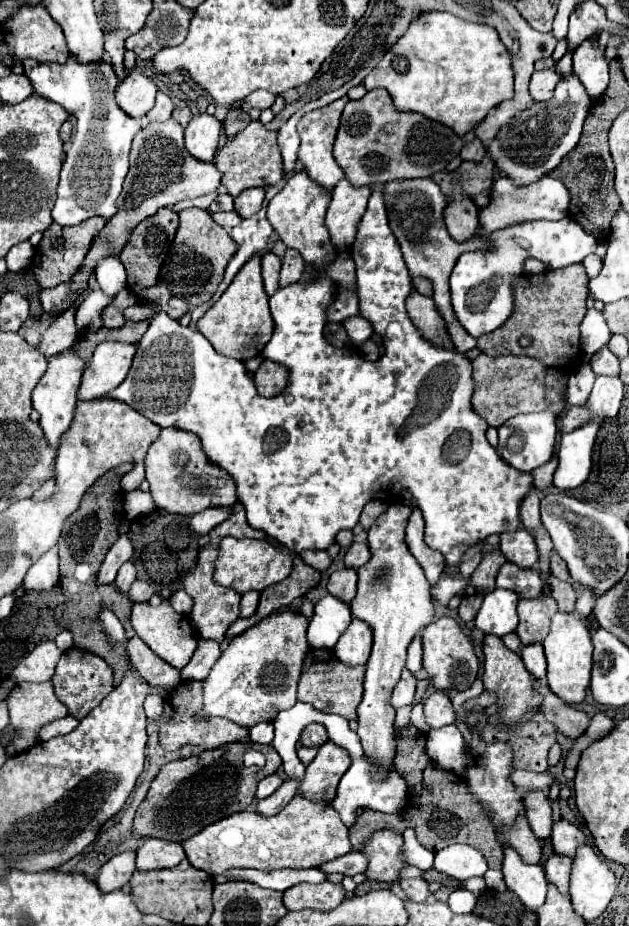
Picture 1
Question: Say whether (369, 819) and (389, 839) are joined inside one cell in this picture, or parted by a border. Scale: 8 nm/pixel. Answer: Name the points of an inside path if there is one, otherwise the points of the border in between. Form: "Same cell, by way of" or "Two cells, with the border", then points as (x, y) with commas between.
Two cells, with the border (360, 851), (363, 842), (366, 839), (368, 839), (368, 837), (371, 837), (371, 834), (375, 830), (388, 828), (402, 833)

